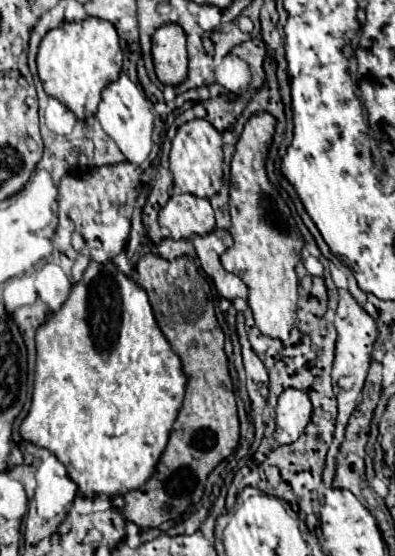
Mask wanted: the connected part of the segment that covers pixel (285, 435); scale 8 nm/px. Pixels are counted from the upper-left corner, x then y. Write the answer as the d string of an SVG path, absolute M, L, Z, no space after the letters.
M286 388L276 406L276 432L274 438L280 444L292 444L300 438L306 424L310 422L312 404L306 392Z

